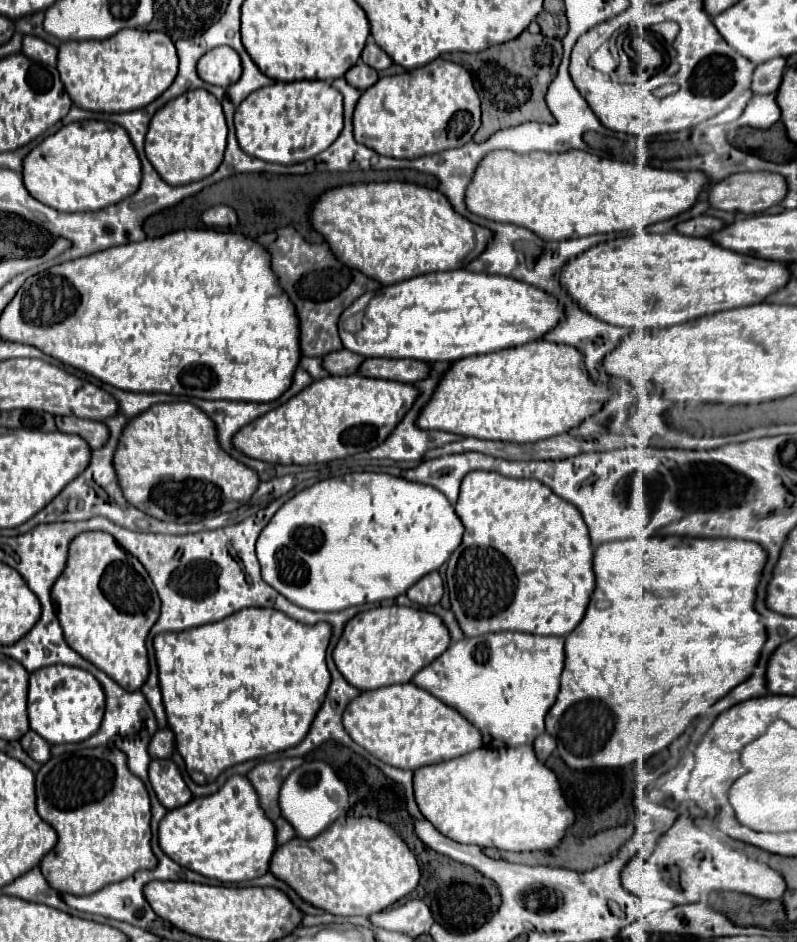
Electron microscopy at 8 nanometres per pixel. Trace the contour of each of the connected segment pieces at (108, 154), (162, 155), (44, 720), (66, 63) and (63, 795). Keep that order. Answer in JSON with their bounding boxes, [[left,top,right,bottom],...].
[[22,121,142,211],[144,89,228,185],[28,665,104,743],[58,29,178,113],[36,747,156,895]]

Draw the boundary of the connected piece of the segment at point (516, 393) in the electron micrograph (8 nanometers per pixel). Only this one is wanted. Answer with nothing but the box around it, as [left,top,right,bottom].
[416,341,610,443]

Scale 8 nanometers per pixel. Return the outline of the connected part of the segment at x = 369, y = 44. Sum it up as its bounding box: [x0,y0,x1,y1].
[362,37,392,69]

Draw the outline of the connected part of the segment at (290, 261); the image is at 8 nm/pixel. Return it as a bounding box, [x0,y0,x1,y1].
[266,227,382,357]

